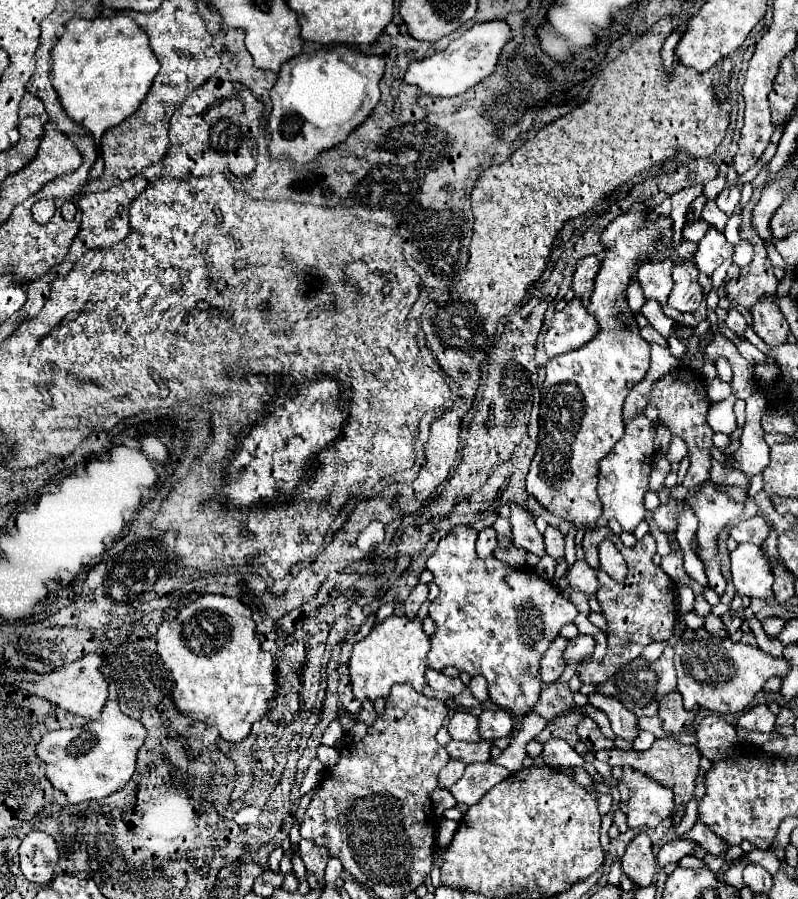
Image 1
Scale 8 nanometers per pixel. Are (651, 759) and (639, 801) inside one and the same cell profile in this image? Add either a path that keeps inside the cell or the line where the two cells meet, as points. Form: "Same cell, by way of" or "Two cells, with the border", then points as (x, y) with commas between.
Two cells, with the border (623, 768), (629, 766), (633, 767), (633, 769), (641, 770), (648, 776), (651, 776), (656, 782), (671, 788), (674, 793), (676, 810)

